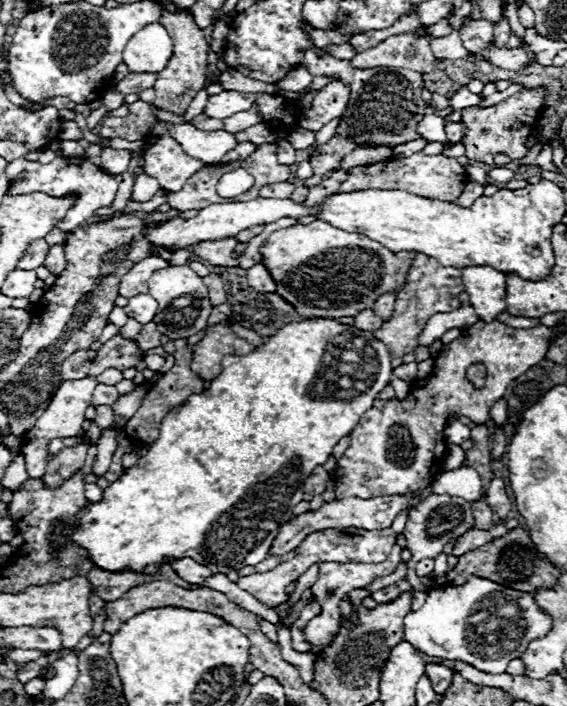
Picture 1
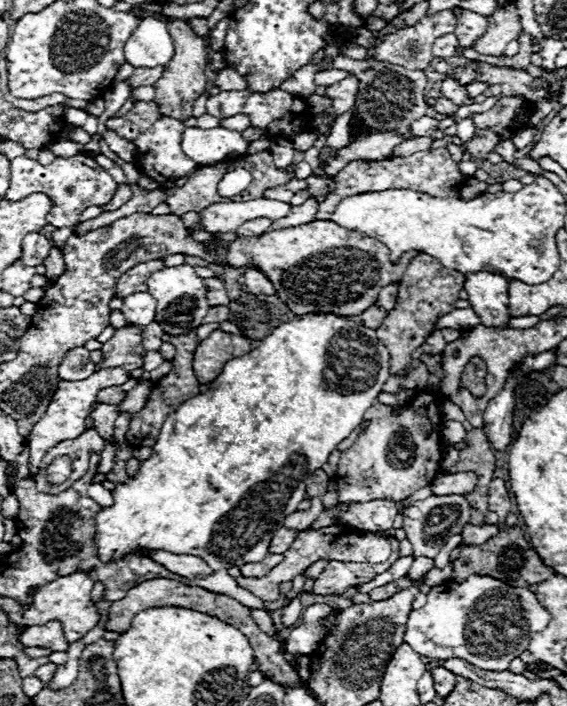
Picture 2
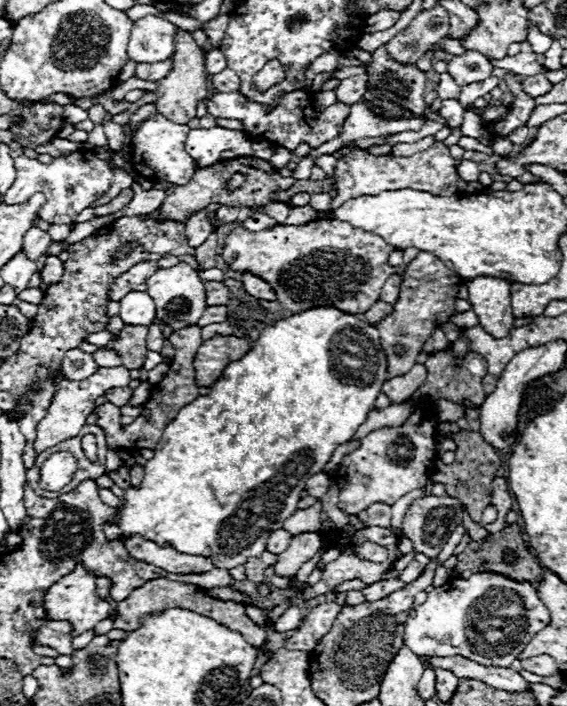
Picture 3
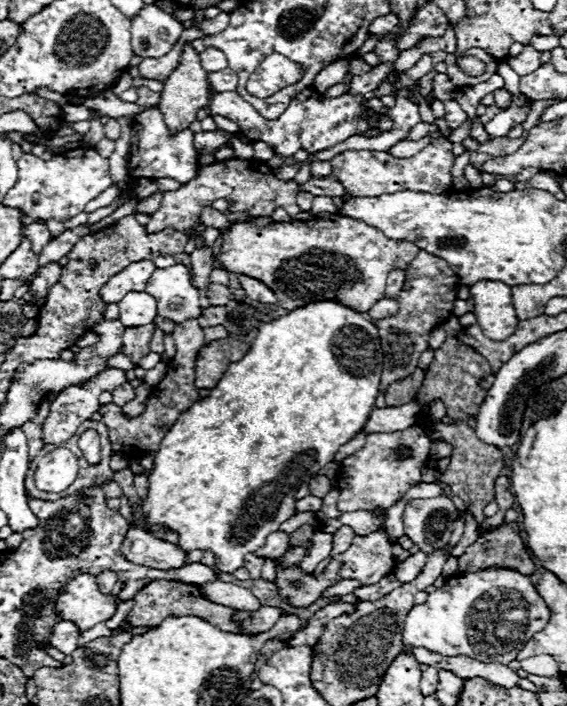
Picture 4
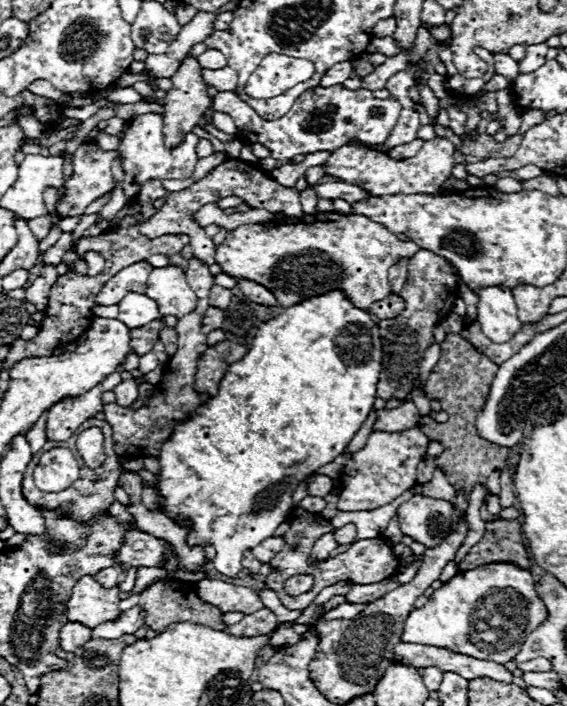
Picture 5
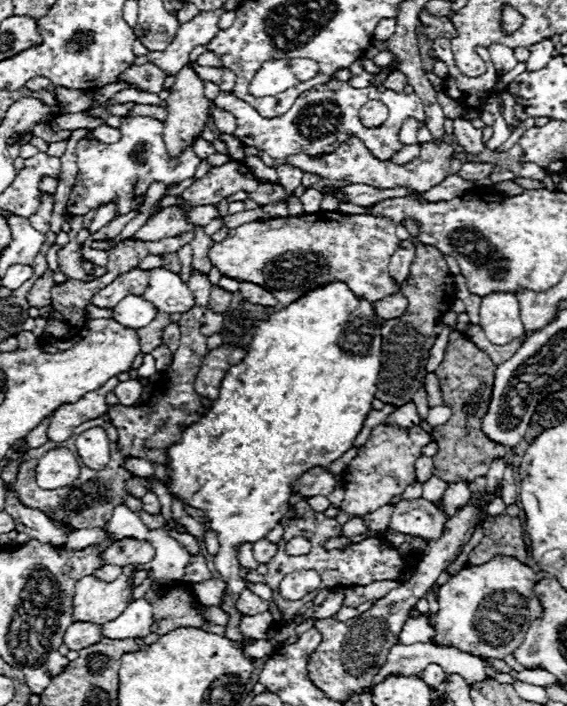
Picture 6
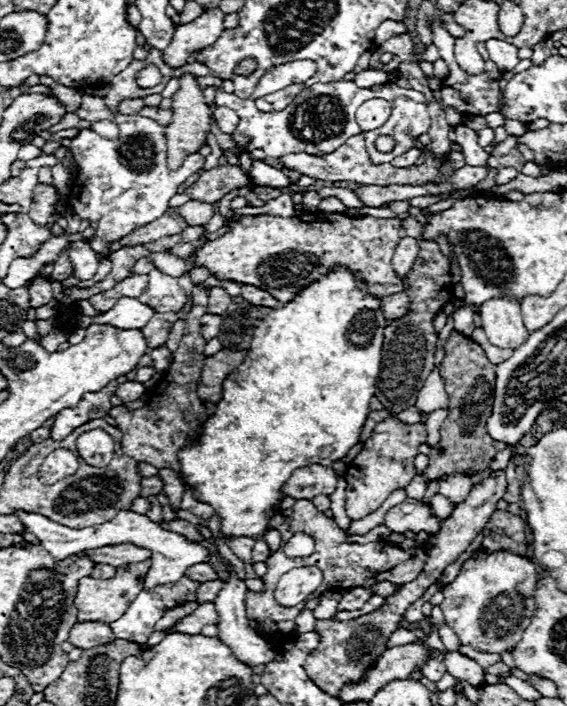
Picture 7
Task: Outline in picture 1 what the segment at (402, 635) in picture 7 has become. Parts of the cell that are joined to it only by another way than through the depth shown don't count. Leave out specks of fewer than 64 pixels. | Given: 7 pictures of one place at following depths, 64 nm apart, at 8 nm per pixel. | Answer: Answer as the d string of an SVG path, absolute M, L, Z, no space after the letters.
M470 576L470 580L458 588L446 586L432 590L426 604L404 618L404 640L428 656L462 660L482 672L498 674L506 672L508 662L520 658L528 644L544 638L550 628L550 616L538 610L532 594L514 592L492 580Z

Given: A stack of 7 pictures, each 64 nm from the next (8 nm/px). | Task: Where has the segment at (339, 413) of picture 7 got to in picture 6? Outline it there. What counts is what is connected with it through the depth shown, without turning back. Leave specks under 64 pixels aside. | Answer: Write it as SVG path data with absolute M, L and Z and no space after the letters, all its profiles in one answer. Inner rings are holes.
M334 282L334 284L328 284L326 288L318 288L314 292L308 292L306 296L302 296L300 300L288 304L286 308L282 308L280 312L272 314L268 320L264 320L258 328L256 328L256 334L250 342L250 348L248 348L248 354L244 356L242 362L238 362L236 366L232 366L228 370L228 374L224 376L222 384L220 384L220 396L212 402L212 406L208 408L208 412L198 420L194 422L192 426L184 428L182 430L182 440L174 446L168 448L166 456L168 456L168 464L166 464L166 470L168 470L168 484L166 484L166 490L176 496L182 504L188 504L192 508L198 508L198 510L204 510L204 528L206 530L212 530L216 532L216 538L218 538L218 544L220 544L220 552L214 556L214 566L216 570L228 580L228 598L224 602L224 612L228 612L232 616L230 624L226 626L226 636L230 636L230 640L246 640L244 636L240 636L238 632L238 624L242 620L242 614L234 608L234 600L238 598L240 590L244 590L244 584L242 584L242 578L238 576L240 572L240 562L238 562L238 546L244 544L244 542L258 542L262 538L266 538L266 534L286 516L286 512L290 510L290 504L288 504L288 498L292 494L292 484L308 470L312 470L314 466L328 466L332 464L336 458L340 458L346 450L352 448L352 442L354 438L358 436L358 432L362 430L362 424L368 416L368 412L372 410L372 400L374 400L374 394L376 394L376 380L378 380L378 374L380 374L380 354L382 354L382 336L380 336L380 318L374 314L374 308L370 302L366 300L358 300L350 288L342 282ZM252 640L252 644L246 646L246 656L262 658L262 656L270 656L274 652L274 646L268 640Z

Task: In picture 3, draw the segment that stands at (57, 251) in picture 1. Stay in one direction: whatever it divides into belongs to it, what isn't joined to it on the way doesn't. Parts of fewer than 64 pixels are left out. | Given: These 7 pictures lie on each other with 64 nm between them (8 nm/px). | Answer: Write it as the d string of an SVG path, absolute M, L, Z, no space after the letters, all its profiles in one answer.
M48 256L46 258L46 266L44 266L44 270L40 274L42 274L40 288L46 290L50 284L56 284L62 278L62 274L64 274L64 262L58 256Z

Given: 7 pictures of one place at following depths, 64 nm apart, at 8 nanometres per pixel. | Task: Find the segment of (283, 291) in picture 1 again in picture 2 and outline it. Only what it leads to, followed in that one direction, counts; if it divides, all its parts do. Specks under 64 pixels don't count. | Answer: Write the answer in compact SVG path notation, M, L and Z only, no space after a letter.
M314 220L294 228L272 230L254 238L236 238L226 250L226 264L244 268L246 264L262 268L270 276L278 298L298 314L330 312L336 316L358 316L370 308L380 290L400 282L410 260L418 252L410 250L400 256L400 262L390 260L390 250L374 238L346 230L330 220Z

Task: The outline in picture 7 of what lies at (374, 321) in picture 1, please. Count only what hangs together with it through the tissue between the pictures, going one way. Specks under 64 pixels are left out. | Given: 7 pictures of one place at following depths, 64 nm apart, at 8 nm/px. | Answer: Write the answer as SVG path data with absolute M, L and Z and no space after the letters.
M398 292L392 296L382 298L382 312L386 316L386 320L394 320L394 318L402 318L408 312L408 296L406 292Z

